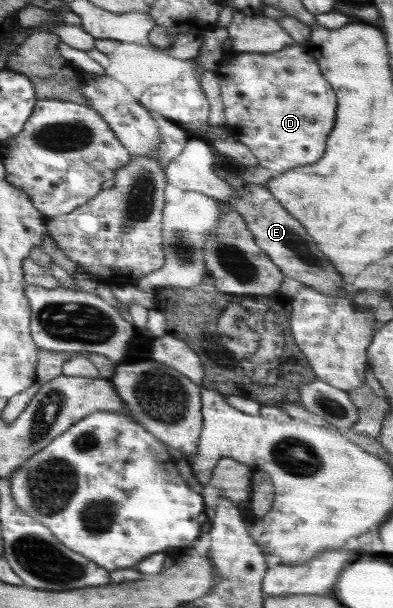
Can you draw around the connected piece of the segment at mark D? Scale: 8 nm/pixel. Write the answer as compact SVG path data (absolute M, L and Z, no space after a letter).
M311 41L294 42L292 46L274 53L235 52L227 49L214 70L220 81L226 131L251 150L258 166L277 176L314 164L323 158L326 142L334 128L338 99L332 85L322 76L312 50Z

